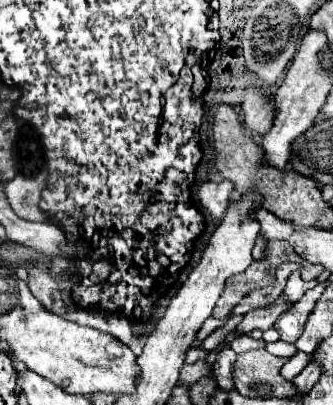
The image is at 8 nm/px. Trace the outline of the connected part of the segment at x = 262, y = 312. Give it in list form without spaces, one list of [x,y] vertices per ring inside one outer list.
[[[278,298],[274,304],[260,308],[260,310],[250,310],[244,314],[242,322],[232,330],[232,334],[250,334],[252,330],[270,330],[272,324],[276,322],[278,314],[282,314],[290,304],[282,298]]]

